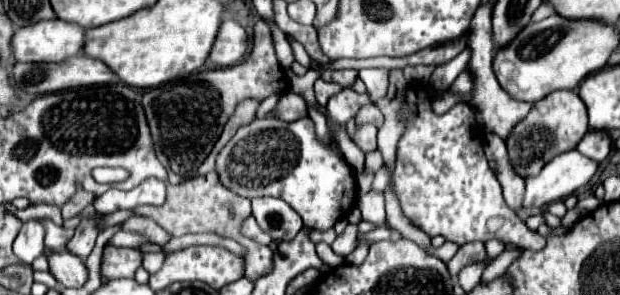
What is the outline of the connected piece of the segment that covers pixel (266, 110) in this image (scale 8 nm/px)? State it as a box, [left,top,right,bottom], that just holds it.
[257,95,279,118]

